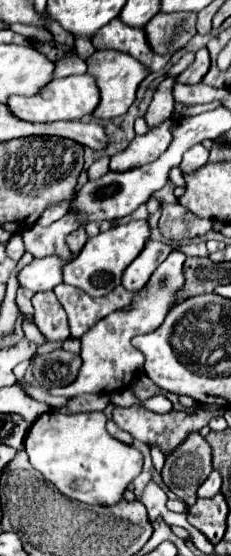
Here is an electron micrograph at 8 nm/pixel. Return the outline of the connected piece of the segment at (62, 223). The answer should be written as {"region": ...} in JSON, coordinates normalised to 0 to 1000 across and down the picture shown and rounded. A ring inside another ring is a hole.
{"region":[[[277,388],[251,399],[234,399],[208,410],[182,406],[139,406],[113,417],[95,417],[104,424],[104,442],[113,450],[147,460],[147,464],[190,464],[190,460],[260,460],[277,471],[303,468],[303,450],[286,442],[286,424],[329,414],[346,403],[329,396],[329,388]]]}

